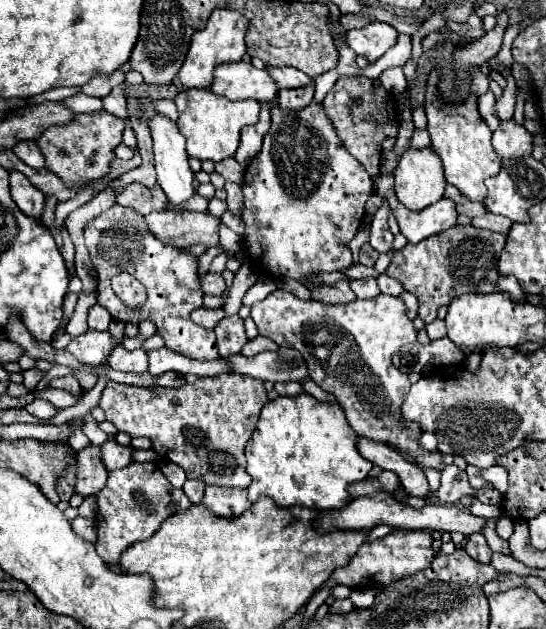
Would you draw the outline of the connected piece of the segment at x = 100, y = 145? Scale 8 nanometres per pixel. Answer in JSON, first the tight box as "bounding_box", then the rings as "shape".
{"bounding_box":[37,110,123,188],"shape":[[[99,110],[91,114],[77,114],[71,124],[47,128],[37,144],[45,156],[47,168],[57,174],[69,188],[73,188],[99,180],[109,172],[111,160],[115,158],[113,150],[117,148],[117,144],[121,144],[121,136],[123,120],[105,110]]]}

